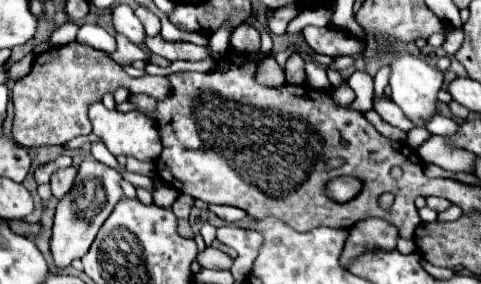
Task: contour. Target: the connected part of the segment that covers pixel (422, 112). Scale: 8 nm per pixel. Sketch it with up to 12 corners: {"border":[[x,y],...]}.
{"border":[[401,51],[391,99],[415,127],[437,115],[443,73]]}

